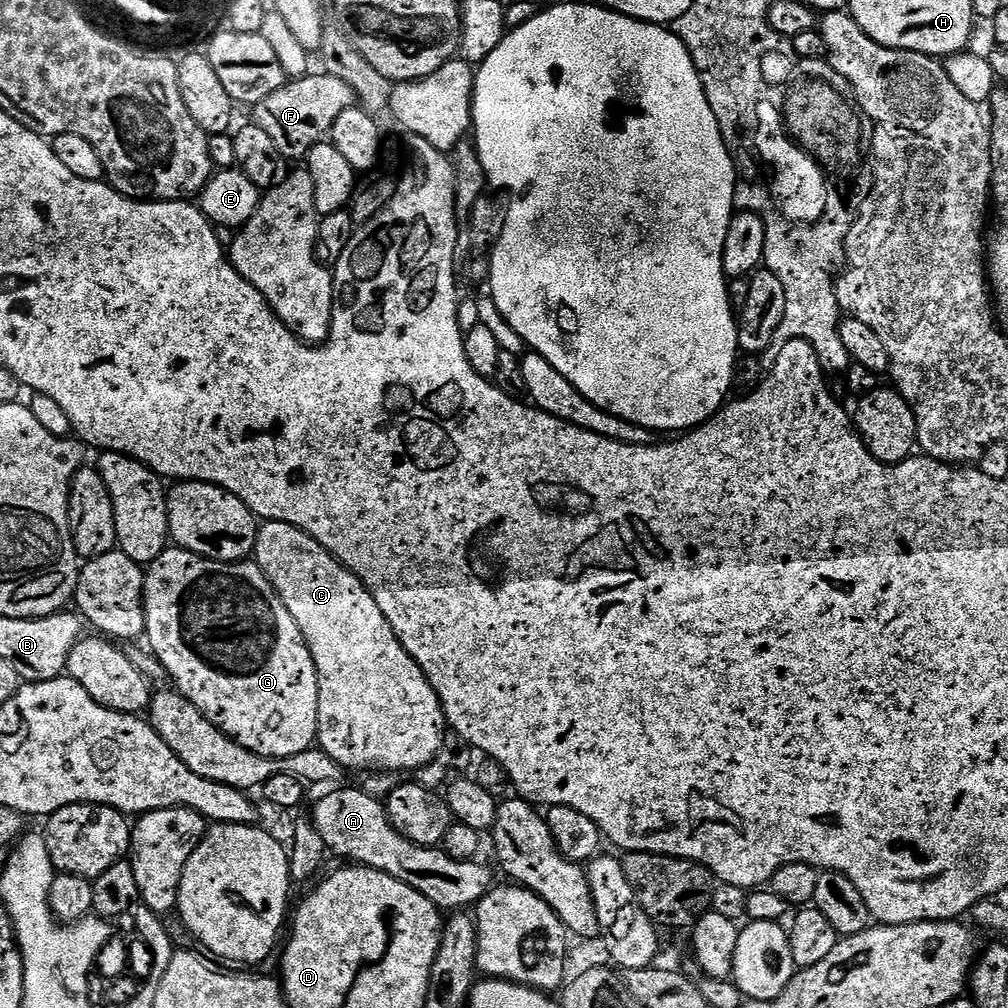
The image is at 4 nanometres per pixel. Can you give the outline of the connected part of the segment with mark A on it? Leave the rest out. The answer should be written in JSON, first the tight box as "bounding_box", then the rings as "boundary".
{"bounding_box":[310,788,493,910],"boundary":[[[340,788],[324,796],[316,804],[316,813],[310,818],[318,833],[322,834],[327,851],[345,856],[345,861],[356,866],[373,868],[406,882],[421,892],[441,910],[468,910],[476,906],[493,887],[492,872],[484,864],[473,860],[450,858],[443,847],[416,845],[407,840],[393,826],[387,807],[360,788]]]}

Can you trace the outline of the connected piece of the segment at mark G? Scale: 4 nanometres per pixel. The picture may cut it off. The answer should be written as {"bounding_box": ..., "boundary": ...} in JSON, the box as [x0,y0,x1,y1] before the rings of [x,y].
{"bounding_box":[144,546,318,760],"boundary":[[[168,546],[168,549],[163,553],[162,551],[157,555],[156,561],[147,565],[146,575],[144,578],[144,631],[146,633],[146,641],[148,640],[147,647],[150,649],[153,656],[158,657],[162,662],[162,666],[168,671],[168,680],[173,684],[175,691],[181,692],[186,699],[193,704],[196,709],[205,716],[214,726],[218,726],[221,730],[227,734],[230,739],[238,741],[243,748],[250,750],[254,754],[259,756],[265,756],[271,760],[281,760],[282,758],[290,758],[294,754],[302,754],[306,749],[313,747],[318,740],[318,674],[316,673],[316,667],[314,666],[314,658],[310,654],[308,644],[304,640],[302,630],[298,630],[298,622],[294,622],[294,618],[290,614],[290,610],[286,610],[286,606],[282,602],[282,598],[274,590],[274,586],[266,578],[266,574],[260,565],[255,562],[241,562],[239,564],[227,564],[226,562],[214,562],[213,560],[207,560],[202,558],[198,554],[194,554],[190,550],[185,548],[177,548],[175,546]]]}

